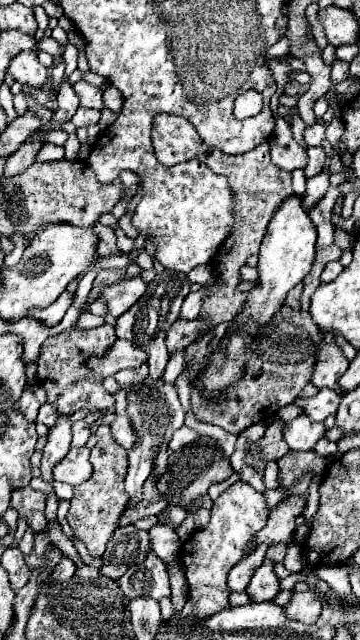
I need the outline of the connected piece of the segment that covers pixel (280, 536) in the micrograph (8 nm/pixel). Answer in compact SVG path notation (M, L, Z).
M292 495L286 501L278 503L270 511L270 519L264 529L260 529L256 537L256 545L264 541L274 541L274 543L292 543L292 531L296 529L296 517L302 515L306 507L306 499L300 495Z

